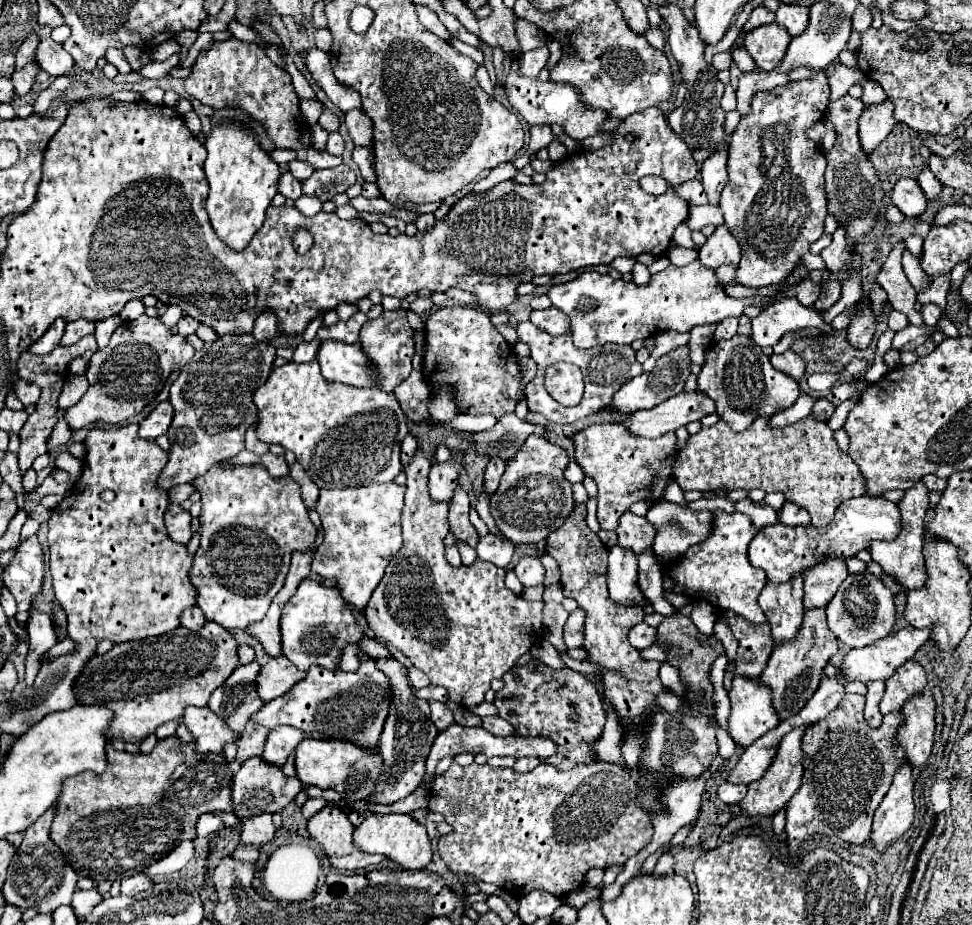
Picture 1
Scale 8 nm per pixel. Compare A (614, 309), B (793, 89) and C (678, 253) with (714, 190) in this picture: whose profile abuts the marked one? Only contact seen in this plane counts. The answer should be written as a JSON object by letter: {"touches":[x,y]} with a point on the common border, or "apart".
{"A":"apart","B":{"touches":[727,177]},"C":"apart"}

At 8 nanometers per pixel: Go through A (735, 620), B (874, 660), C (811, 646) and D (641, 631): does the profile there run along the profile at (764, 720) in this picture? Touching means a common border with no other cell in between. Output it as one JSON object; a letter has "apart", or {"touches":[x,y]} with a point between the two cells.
{"A":{"touches":[746,677]},"B":"apart","C":{"touches":[770,697]},"D":"apart"}

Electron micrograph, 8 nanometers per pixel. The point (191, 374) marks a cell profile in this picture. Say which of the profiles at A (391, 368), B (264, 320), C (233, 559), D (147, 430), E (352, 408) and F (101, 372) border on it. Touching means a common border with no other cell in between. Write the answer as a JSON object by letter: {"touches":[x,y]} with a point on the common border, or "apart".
{"A":"apart","B":{"touches":[257,339]},"C":{"touches":[204,472]},"D":{"touches":[173,415]},"E":{"touches":[255,391]},"F":{"touches":[188,362]}}

